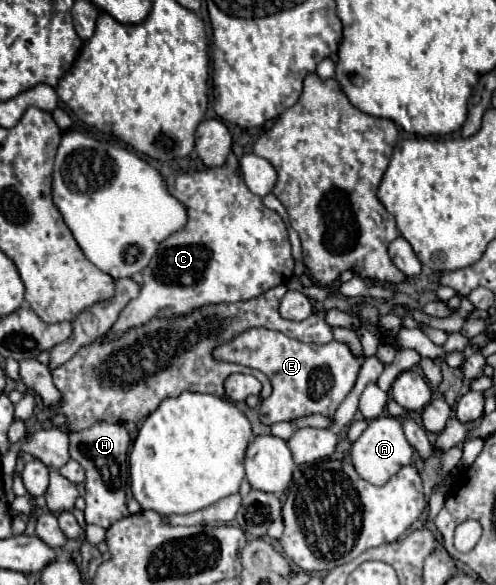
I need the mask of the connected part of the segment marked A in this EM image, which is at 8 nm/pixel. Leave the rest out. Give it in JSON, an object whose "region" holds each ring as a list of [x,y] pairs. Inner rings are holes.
{"region":[[[390,415],[372,419],[368,423],[368,429],[360,435],[360,439],[356,443],[352,443],[352,463],[358,471],[358,475],[374,485],[384,485],[394,473],[398,473],[398,469],[402,469],[404,465],[410,465],[412,455],[414,455],[414,449],[406,441],[400,419],[390,417]]]}

